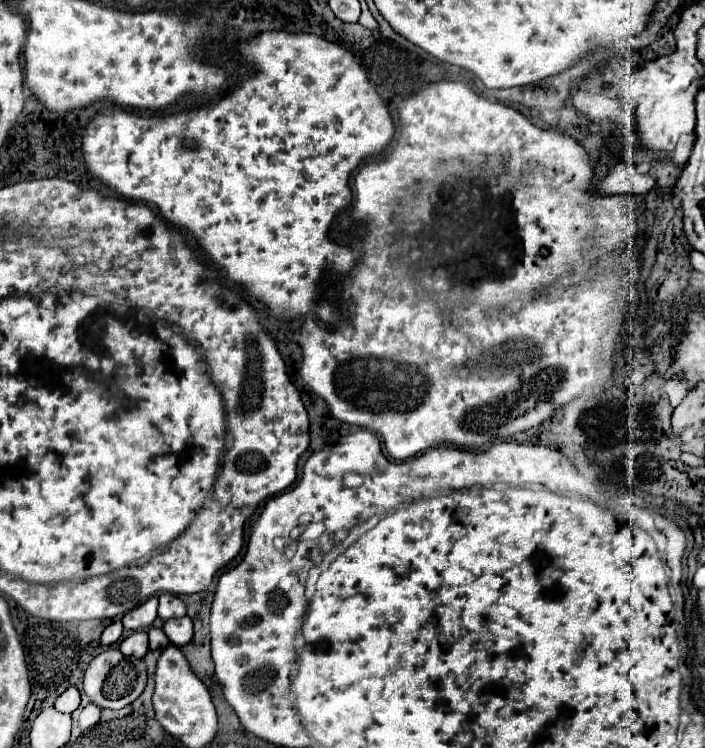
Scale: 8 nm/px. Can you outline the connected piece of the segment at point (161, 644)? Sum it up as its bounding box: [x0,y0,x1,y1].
[148,628,170,650]

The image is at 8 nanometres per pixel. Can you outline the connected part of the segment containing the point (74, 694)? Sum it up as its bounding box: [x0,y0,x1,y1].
[54,686,80,714]

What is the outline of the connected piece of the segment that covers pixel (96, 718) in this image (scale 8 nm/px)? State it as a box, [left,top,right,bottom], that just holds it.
[78,704,100,732]

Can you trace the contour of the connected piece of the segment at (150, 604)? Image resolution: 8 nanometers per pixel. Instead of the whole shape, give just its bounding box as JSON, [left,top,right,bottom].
[122,596,158,630]

